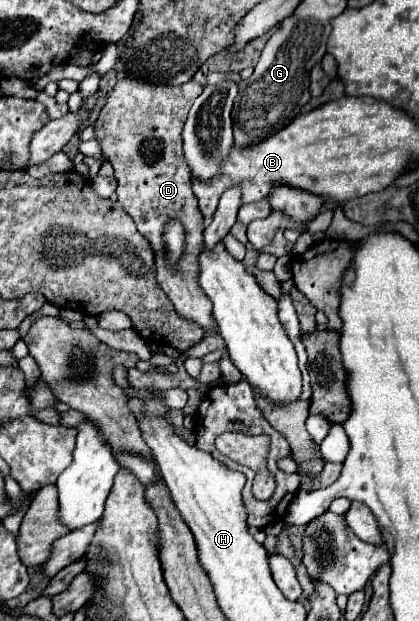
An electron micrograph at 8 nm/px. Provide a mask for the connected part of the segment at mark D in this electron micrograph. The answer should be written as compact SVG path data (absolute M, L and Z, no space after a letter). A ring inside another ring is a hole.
M120 79L114 91L108 95L106 105L100 109L94 121L96 139L102 145L104 157L112 163L118 179L118 203L134 219L138 231L152 243L156 253L158 283L174 303L178 315L204 327L206 333L216 333L216 321L212 317L212 303L206 299L196 283L198 277L198 253L202 249L202 225L204 217L198 211L198 199L192 193L190 171L182 159L182 125L194 103L202 93L202 85L188 81L180 87L156 87L134 79ZM168 219L180 219L186 227L186 255L180 259L180 273L172 275L166 269L162 253L162 227Z

